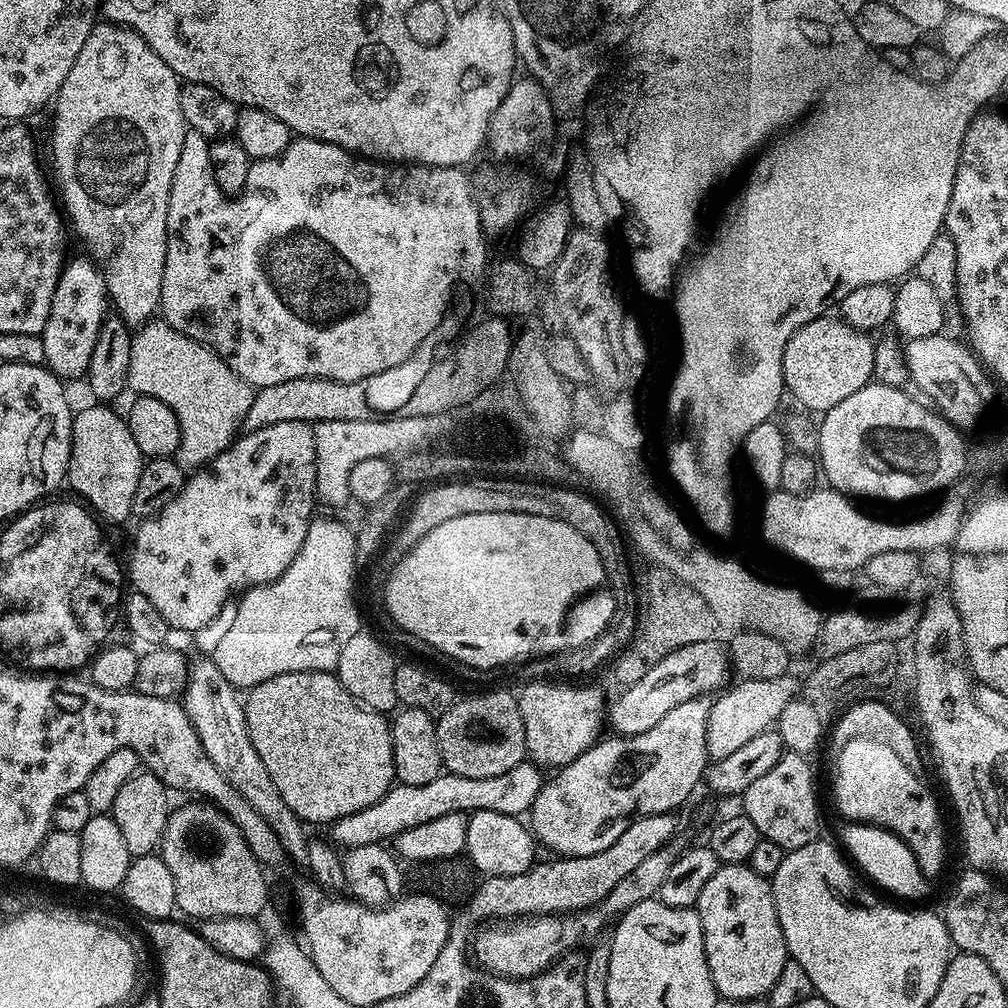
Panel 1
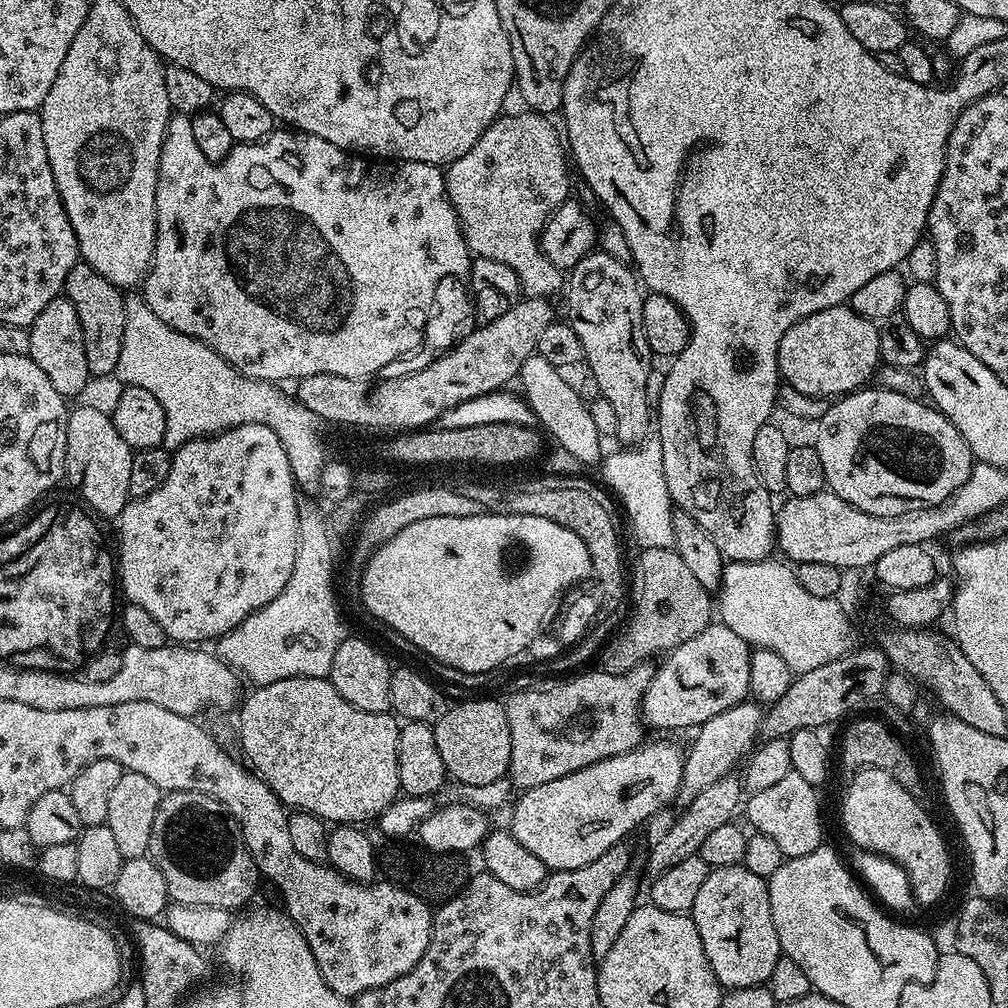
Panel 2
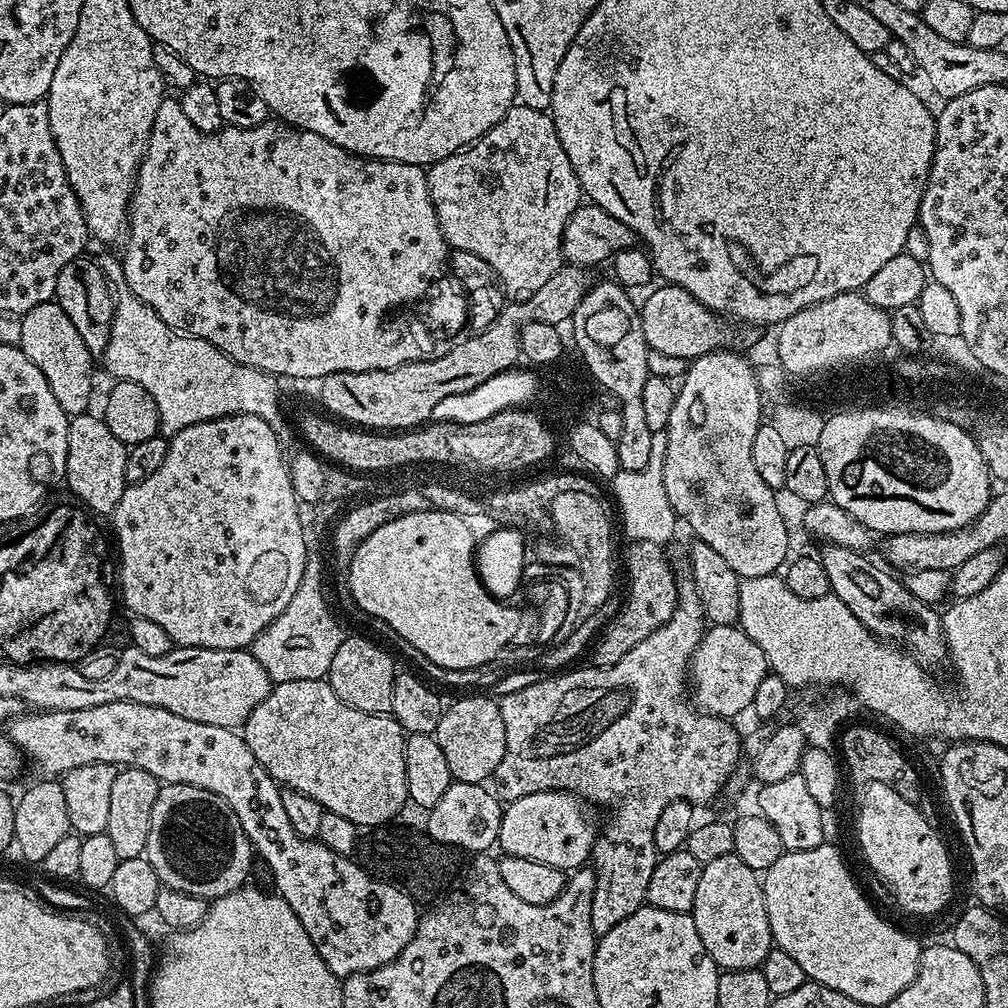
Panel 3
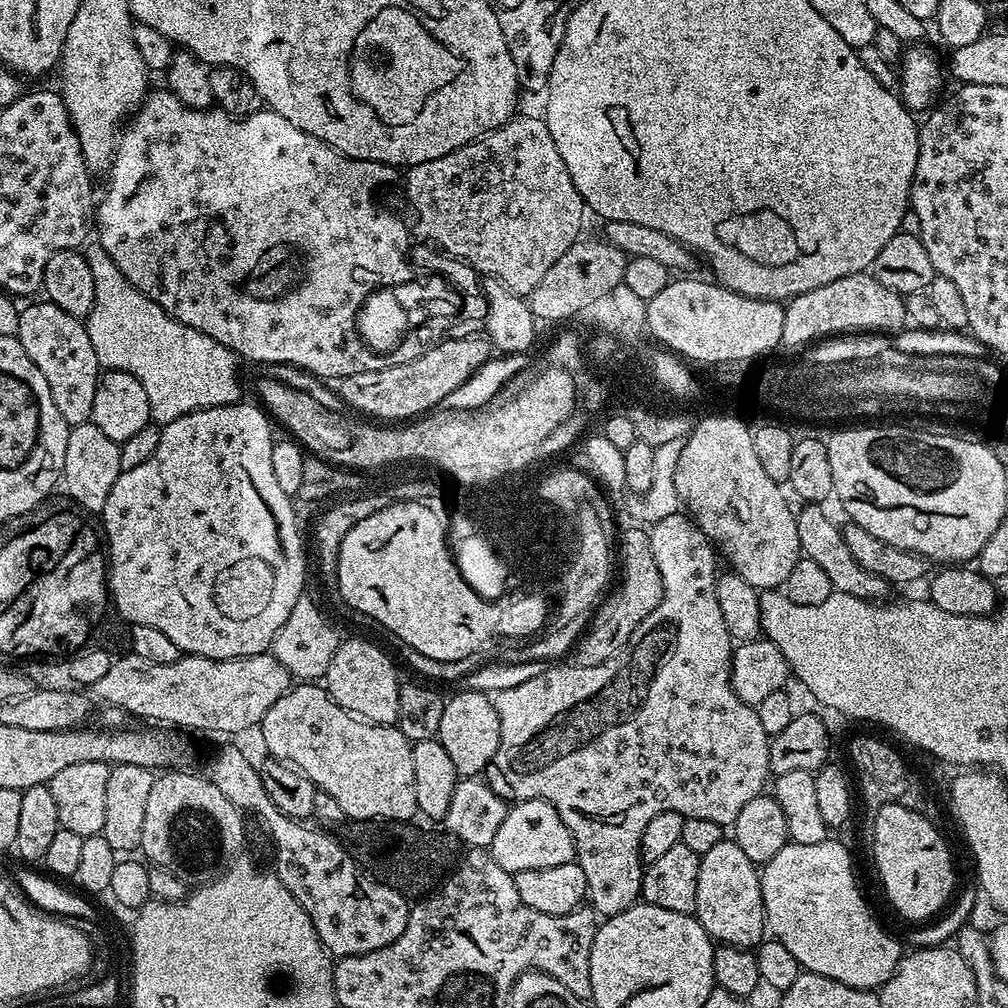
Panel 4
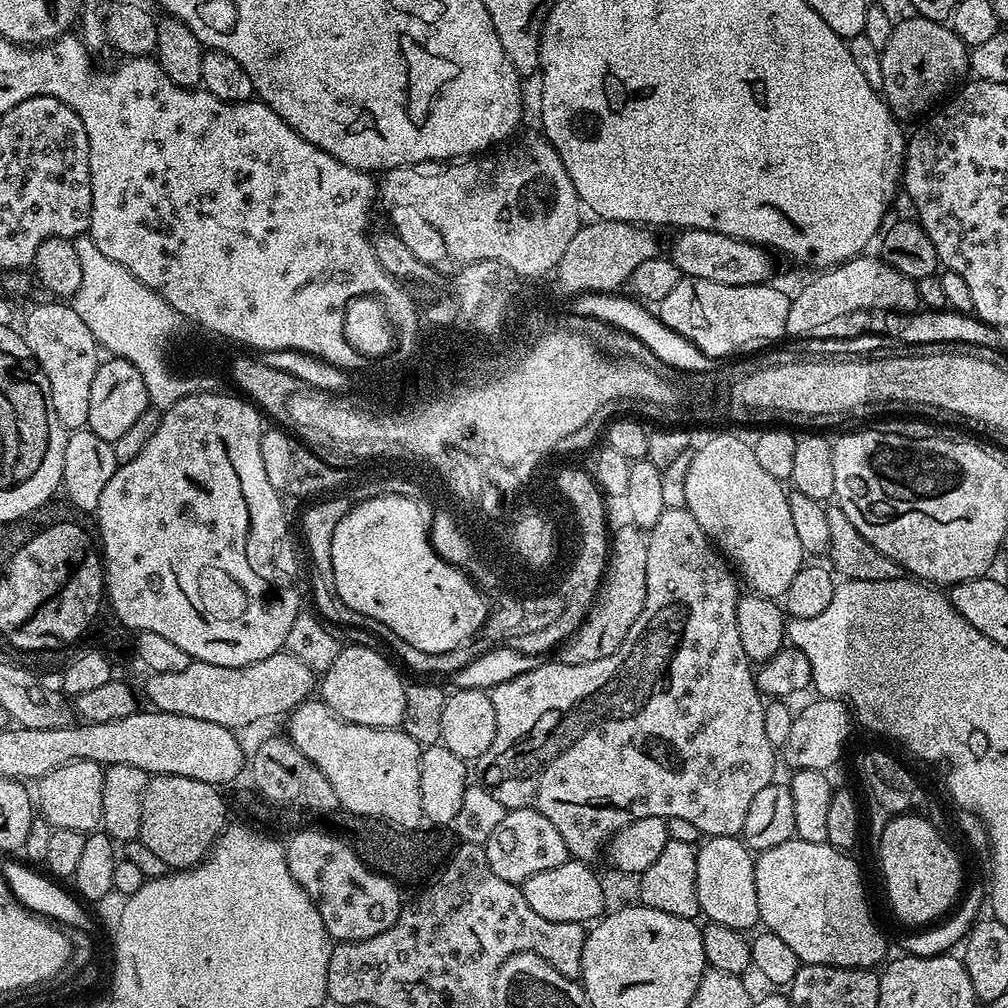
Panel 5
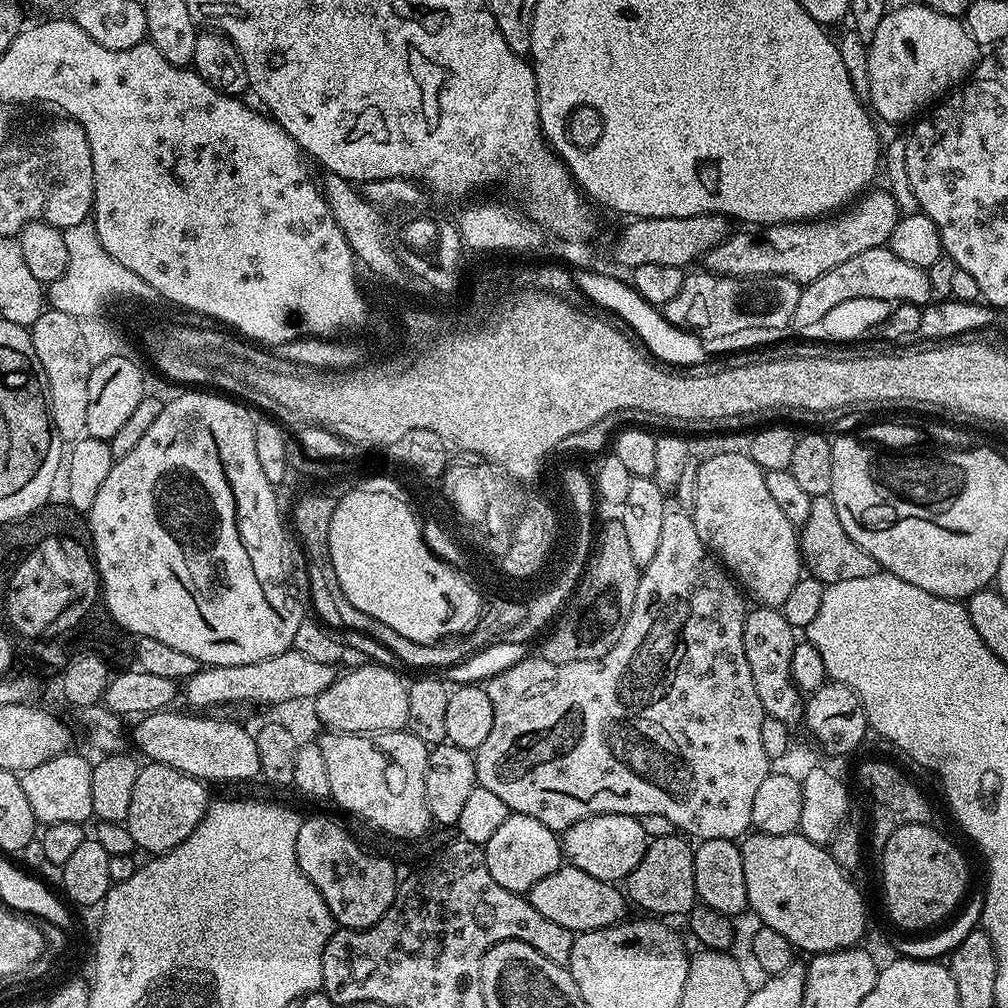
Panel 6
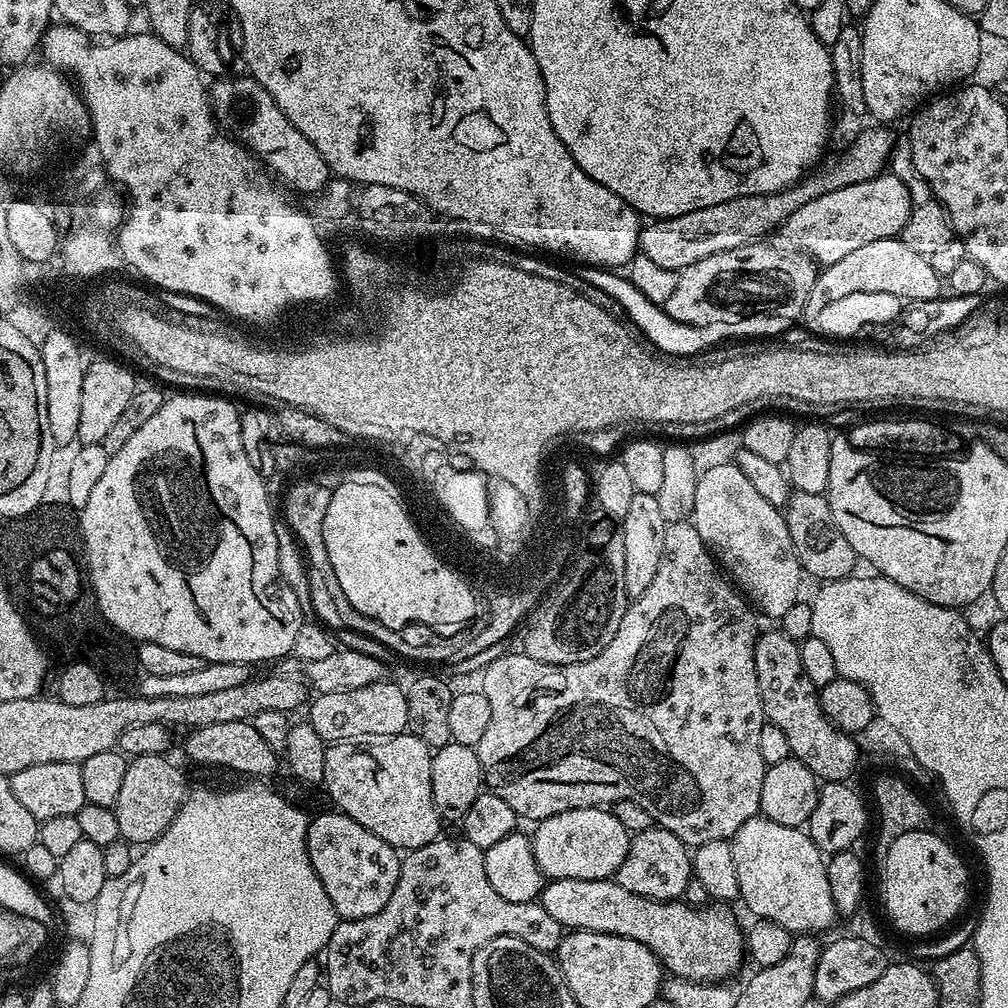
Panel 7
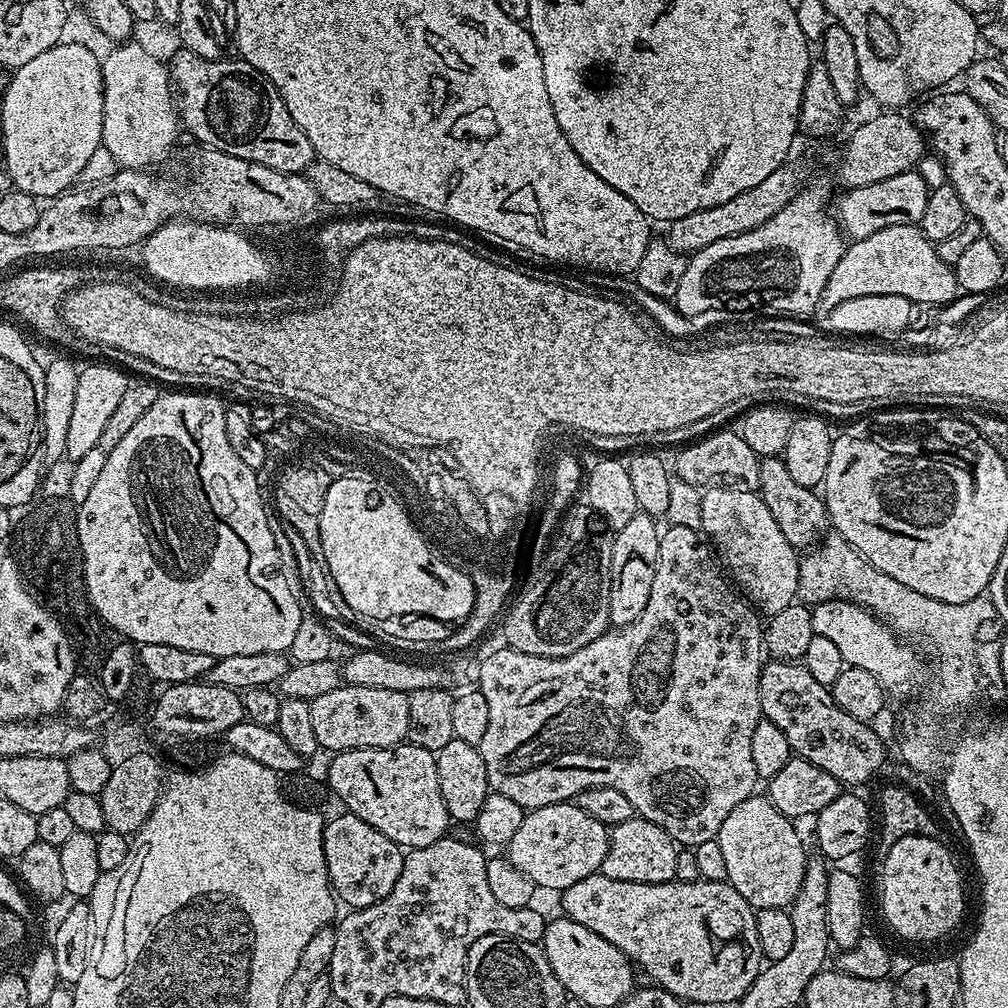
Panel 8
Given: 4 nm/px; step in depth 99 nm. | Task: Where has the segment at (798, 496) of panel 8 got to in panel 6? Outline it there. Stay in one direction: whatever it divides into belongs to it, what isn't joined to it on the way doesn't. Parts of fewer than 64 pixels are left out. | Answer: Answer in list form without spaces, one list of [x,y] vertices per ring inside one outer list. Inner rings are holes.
[[[831,495],[817,496],[810,506],[810,518],[799,529],[800,555],[807,575],[815,580],[821,580],[825,586],[838,582],[851,582],[854,578],[870,578],[877,572],[878,565],[850,534],[842,527],[838,519],[838,510],[834,510]]]

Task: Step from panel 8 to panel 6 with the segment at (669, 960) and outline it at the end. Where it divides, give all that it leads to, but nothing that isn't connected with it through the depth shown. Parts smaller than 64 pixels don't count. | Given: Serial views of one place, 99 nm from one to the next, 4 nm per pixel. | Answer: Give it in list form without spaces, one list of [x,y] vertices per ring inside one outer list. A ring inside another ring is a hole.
[[[562,866],[554,874],[542,878],[542,882],[534,885],[526,895],[538,914],[550,918],[550,922],[558,922],[558,926],[566,926],[566,930],[573,934],[579,934],[618,924],[625,919],[626,896],[616,888],[619,887],[615,883],[590,878],[586,870]]]

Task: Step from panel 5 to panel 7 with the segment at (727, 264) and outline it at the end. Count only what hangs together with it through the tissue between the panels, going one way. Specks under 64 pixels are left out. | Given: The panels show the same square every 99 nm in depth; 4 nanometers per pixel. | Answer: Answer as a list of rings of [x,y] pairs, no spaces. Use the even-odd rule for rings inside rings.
[[[881,174],[866,182],[854,182],[854,186],[842,186],[842,190],[830,190],[806,202],[806,206],[798,206],[798,210],[780,225],[779,243],[810,257],[820,266],[842,262],[846,254],[870,246],[870,242],[899,237],[913,207],[910,190],[906,190],[904,183],[897,176]]]

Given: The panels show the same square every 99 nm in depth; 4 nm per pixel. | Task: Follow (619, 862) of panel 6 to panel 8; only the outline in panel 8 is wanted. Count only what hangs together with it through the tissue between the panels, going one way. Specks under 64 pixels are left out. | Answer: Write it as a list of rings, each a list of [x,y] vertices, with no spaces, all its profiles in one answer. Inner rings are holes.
[[[574,802],[533,808],[506,846],[506,858],[536,883],[537,889],[553,888],[560,894],[574,886],[574,882],[599,873],[602,858],[608,853],[609,831],[609,825],[598,822],[598,818],[590,818],[590,814]]]

